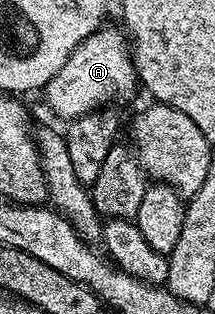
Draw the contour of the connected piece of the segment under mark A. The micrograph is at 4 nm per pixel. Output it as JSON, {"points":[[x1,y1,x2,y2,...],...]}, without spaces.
{"points":[[104,27,102,29,98,29,97,32,95,32,93,35,89,35,86,41,82,41,81,44,76,47,73,55,71,55,65,63,65,67,61,67,61,71,57,71,57,75,53,75,53,79,49,82,49,84,47,84,45,96,47,96,48,107,51,108,57,116,67,117,66,119,74,119,91,112,92,109,106,106,108,103,115,103,111,101,123,101,126,99,126,97,131,97,134,95,135,89,137,90,137,74,135,71,135,62,131,56,128,38,124,36,124,34,120,32,118,28,116,29,117,30,110,29,110,27]]}

